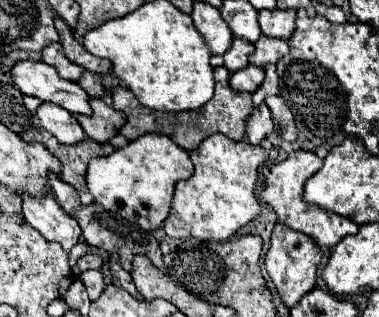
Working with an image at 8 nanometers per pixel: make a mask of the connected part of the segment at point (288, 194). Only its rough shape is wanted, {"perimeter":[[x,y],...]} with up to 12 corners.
{"perimeter":[[295,150],[263,166],[259,198],[279,222],[333,248],[359,226],[303,200],[323,160]]}

